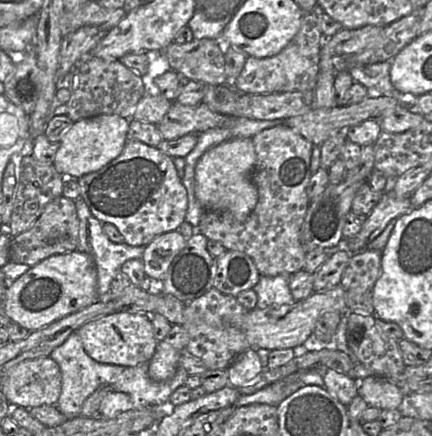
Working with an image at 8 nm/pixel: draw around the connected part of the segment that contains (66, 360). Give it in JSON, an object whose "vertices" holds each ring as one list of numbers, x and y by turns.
{"vertices":[[76,332,71,333,49,356,58,364,61,371,61,391,56,406,67,420,80,416,83,402,101,386,128,394,132,403,131,409,166,407,169,405,170,395,178,387,185,385,189,375,185,369,179,367,172,378,156,382,148,375,148,363,121,366,97,362,86,353]]}

